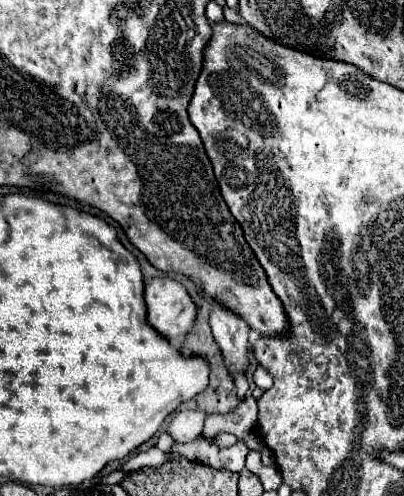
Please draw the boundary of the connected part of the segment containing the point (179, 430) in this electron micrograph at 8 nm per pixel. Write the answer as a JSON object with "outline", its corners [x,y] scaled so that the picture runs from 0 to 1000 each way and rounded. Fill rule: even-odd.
{"outline":[[[448,827],[418,851],[413,871],[423,875],[423,883],[433,891],[473,891],[473,887],[488,887],[498,879],[502,847],[507,847],[507,835],[502,831]]]}

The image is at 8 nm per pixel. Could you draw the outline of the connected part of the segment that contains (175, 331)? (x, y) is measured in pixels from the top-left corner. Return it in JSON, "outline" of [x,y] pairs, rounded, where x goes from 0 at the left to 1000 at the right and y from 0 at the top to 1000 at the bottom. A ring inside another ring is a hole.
{"outline":[[[379,560],[359,577],[364,649],[403,681],[428,685],[478,661],[483,613],[458,577],[423,560]]]}

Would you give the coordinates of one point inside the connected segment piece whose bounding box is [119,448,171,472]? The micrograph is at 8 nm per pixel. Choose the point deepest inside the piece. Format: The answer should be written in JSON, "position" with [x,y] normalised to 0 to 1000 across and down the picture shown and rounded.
{"position":[379,921]}

